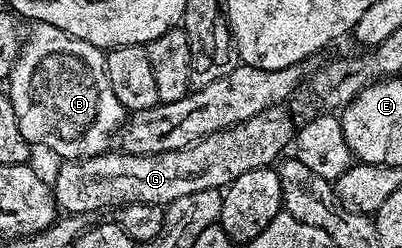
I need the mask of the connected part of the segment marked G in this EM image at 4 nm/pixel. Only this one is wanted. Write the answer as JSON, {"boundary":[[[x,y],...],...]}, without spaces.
{"boundary":[[[285,105],[268,108],[257,116],[252,116],[250,120],[243,121],[240,125],[211,133],[210,136],[204,137],[192,146],[187,146],[186,149],[172,149],[170,152],[158,154],[125,154],[122,150],[117,150],[117,152],[108,150],[90,158],[65,159],[59,163],[60,168],[54,180],[52,179],[56,205],[69,215],[86,216],[88,212],[98,212],[108,206],[118,208],[126,203],[148,203],[164,208],[174,200],[193,192],[226,188],[244,172],[273,165],[281,157],[280,152],[287,145],[288,147],[291,145],[295,137],[296,123],[294,124],[287,110]]]}

